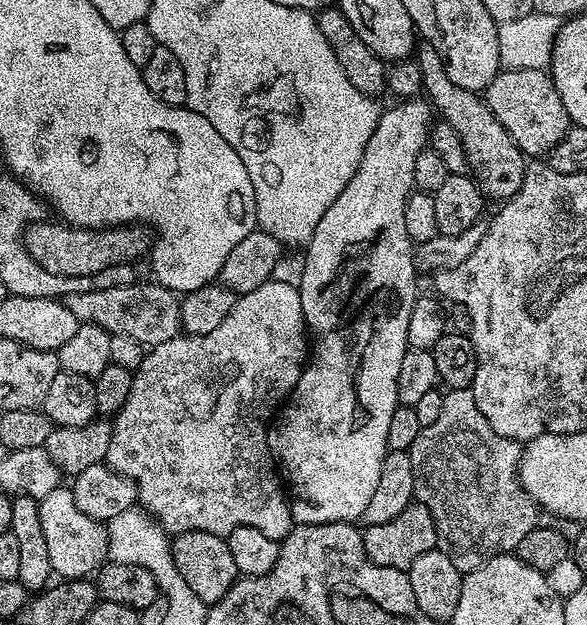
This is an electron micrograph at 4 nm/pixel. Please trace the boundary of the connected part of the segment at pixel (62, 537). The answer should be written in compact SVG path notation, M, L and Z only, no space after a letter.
M60 486L45 494L45 498L39 501L39 513L45 543L49 549L51 571L56 577L63 580L81 580L103 567L108 559L106 527L78 508L77 502L73 502L70 487Z

